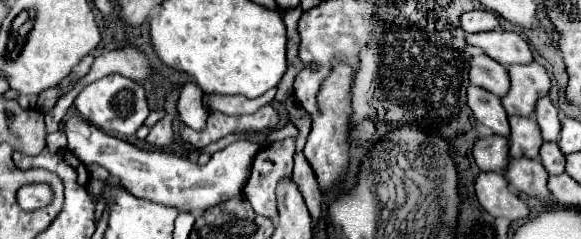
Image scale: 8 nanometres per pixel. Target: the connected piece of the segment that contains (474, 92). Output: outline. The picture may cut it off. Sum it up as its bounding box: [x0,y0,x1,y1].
[467,86,509,136]

